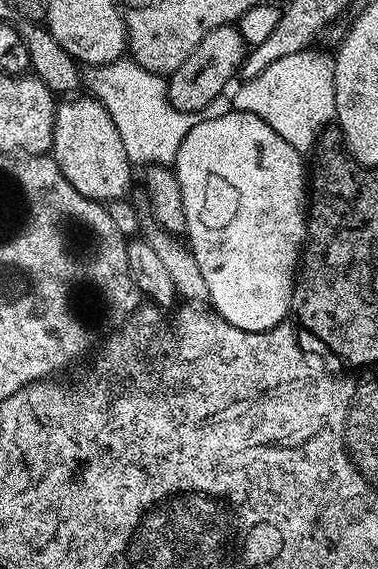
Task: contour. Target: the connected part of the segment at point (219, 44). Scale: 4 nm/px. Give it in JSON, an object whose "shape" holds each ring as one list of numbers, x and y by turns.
{"shape":[[237,25,221,26,208,32,208,36,204,36,204,40,196,44,196,52,192,52,192,56,188,56,188,60,184,60,184,64,180,64,180,68,169,75,166,91,170,103,185,114,201,112,205,106,212,104,212,100,223,94,227,89,226,85,234,77,239,77,247,53,246,41,242,39]]}

